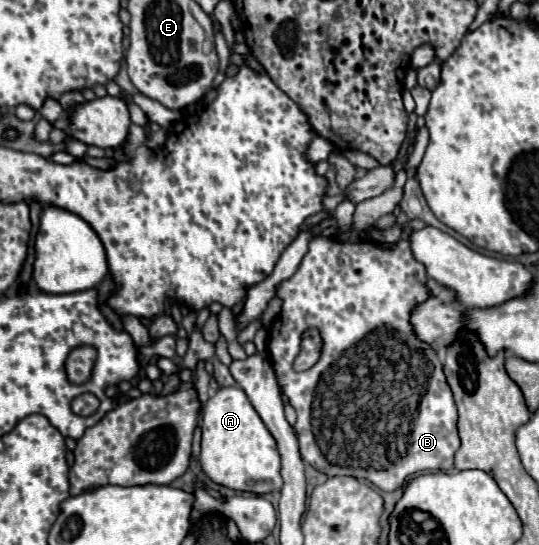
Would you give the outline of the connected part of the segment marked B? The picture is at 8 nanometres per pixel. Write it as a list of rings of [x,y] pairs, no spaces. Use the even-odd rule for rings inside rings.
[[[313,236],[295,276],[277,286],[275,296],[281,300],[281,312],[273,332],[269,332],[267,352],[279,388],[297,412],[295,432],[301,456],[315,470],[327,476],[363,478],[379,490],[393,492],[415,474],[447,472],[453,468],[453,456],[461,446],[457,406],[437,350],[425,344],[411,324],[413,310],[433,296],[427,280],[425,266],[415,260],[409,240],[399,240],[393,248],[381,248],[371,240],[339,242],[333,236]],[[311,326],[323,334],[321,372],[295,372],[291,366],[299,352],[301,330]],[[425,392],[427,408],[419,408],[423,406]],[[383,404],[391,410],[389,414],[381,414]]]

